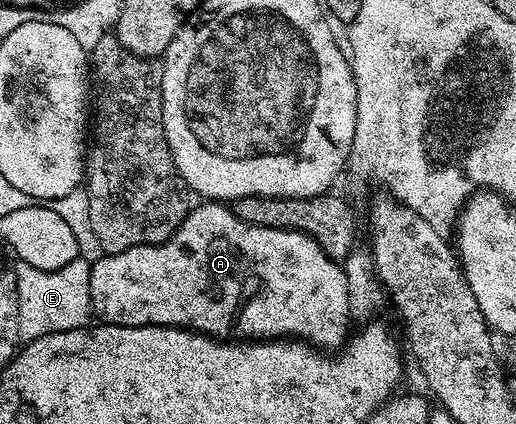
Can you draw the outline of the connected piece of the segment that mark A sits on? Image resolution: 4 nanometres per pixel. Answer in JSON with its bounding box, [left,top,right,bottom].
[90,202,352,350]

